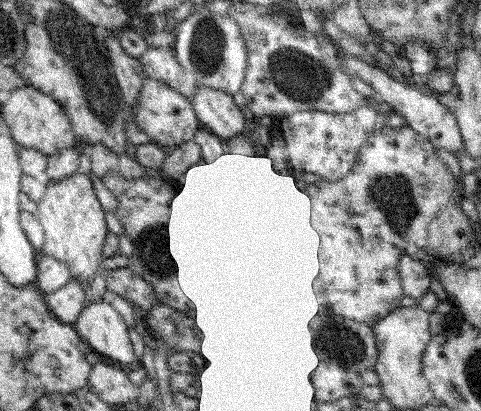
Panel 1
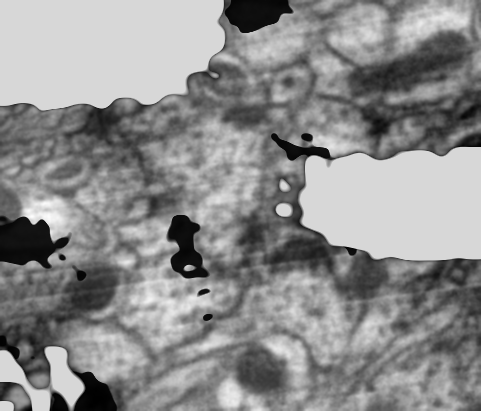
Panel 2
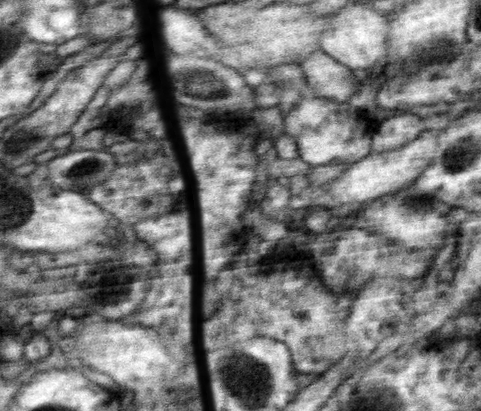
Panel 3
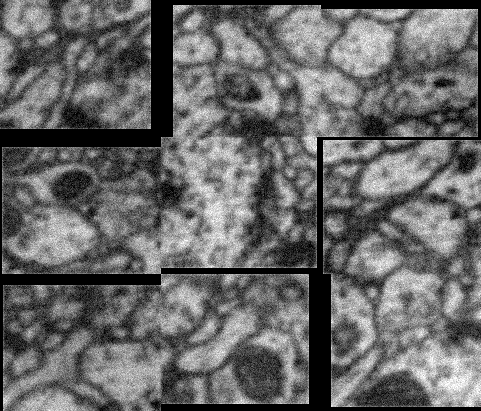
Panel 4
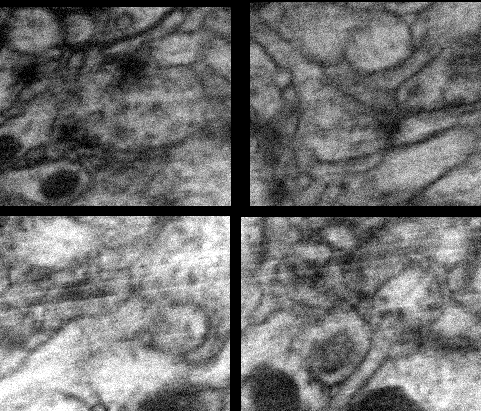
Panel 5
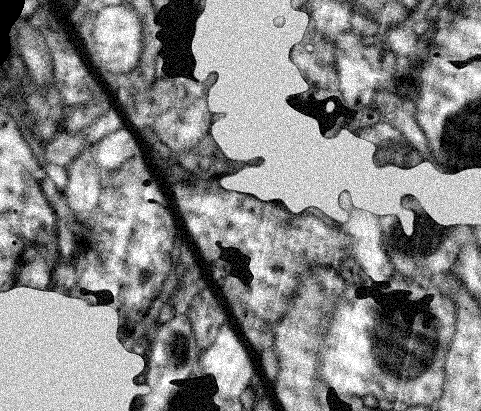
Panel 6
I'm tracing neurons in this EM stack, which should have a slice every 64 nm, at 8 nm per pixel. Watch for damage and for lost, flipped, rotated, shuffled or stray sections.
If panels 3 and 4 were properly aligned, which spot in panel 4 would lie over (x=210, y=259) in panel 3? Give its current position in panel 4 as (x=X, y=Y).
(x=226, y=249)

